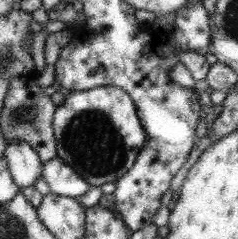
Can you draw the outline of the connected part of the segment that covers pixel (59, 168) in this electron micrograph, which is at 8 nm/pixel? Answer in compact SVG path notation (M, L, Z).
M57 156L42 164L41 176L50 194L78 199L90 186Z

